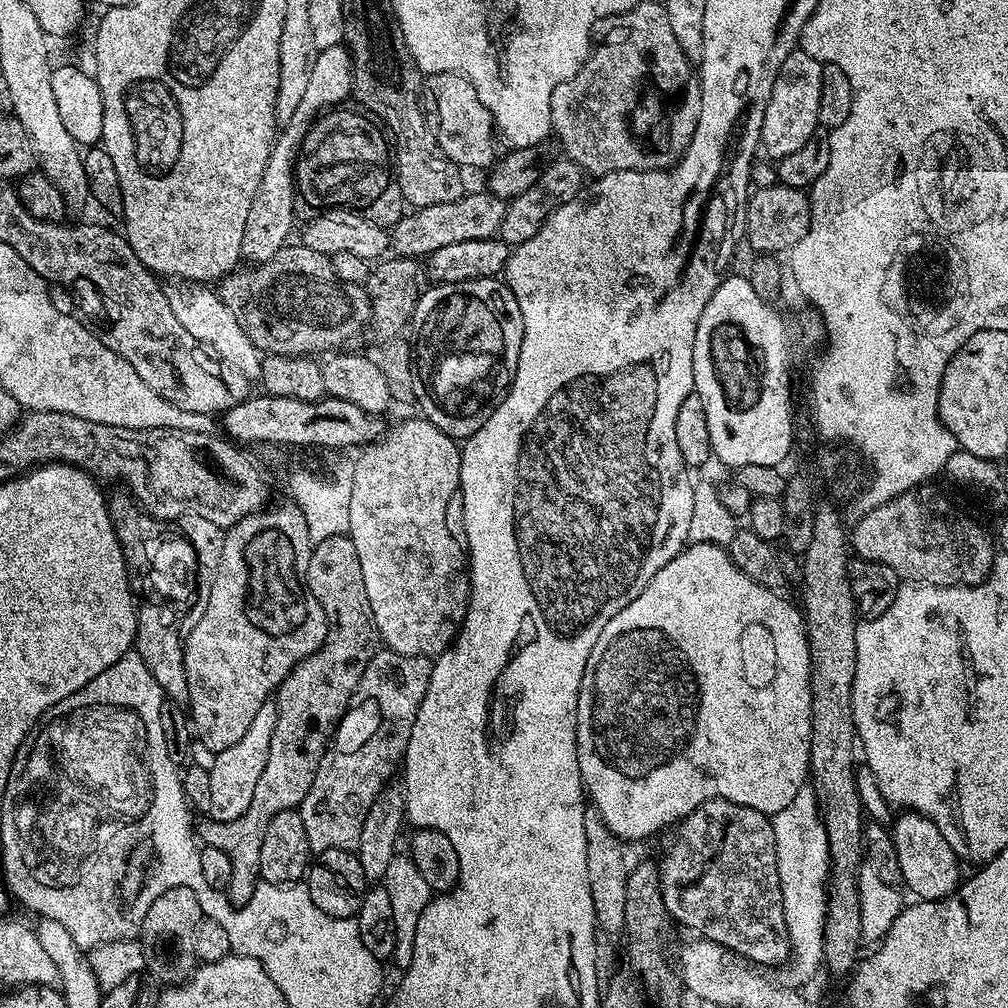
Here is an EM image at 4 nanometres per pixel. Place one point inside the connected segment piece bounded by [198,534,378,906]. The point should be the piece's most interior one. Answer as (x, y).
(311, 701)

